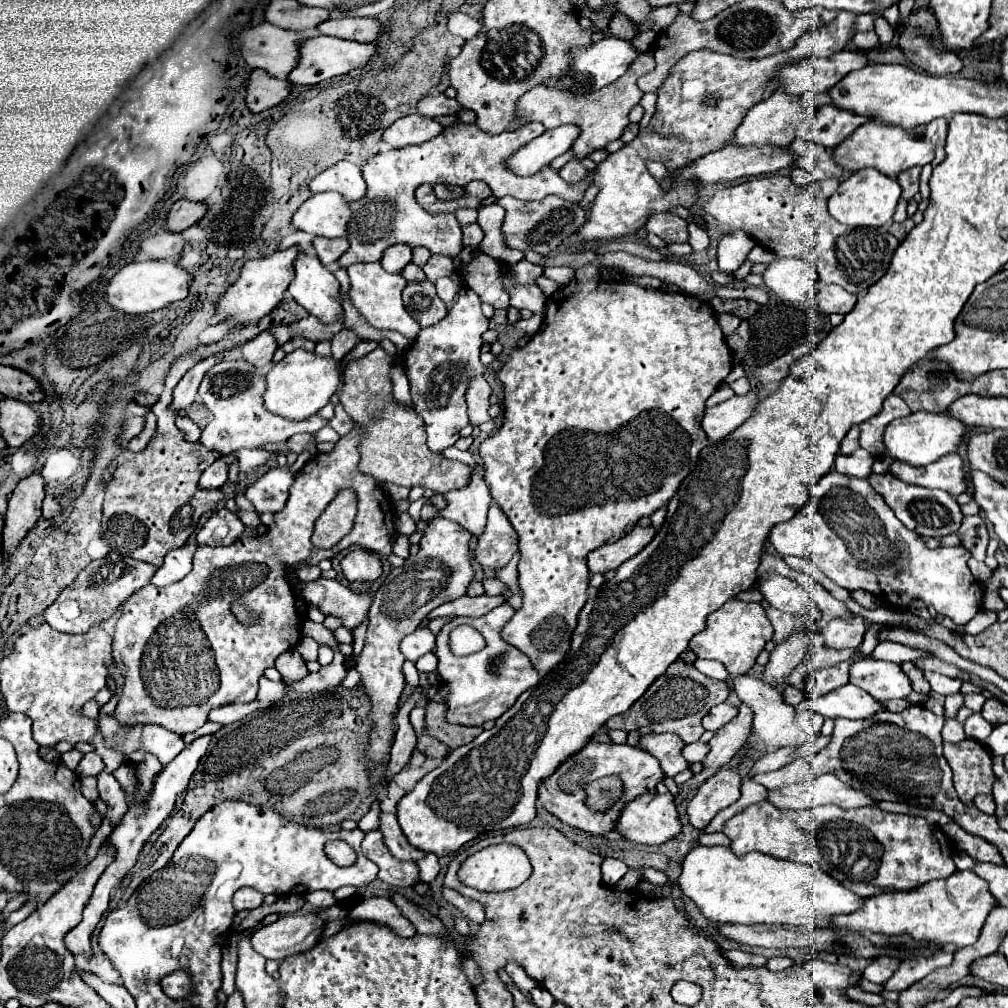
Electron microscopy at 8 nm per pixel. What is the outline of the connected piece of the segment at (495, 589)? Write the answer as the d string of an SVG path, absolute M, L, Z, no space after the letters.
M483 579L483 587L485 587L485 595L501 595L505 589L507 589L507 585L505 583L501 583L499 579Z

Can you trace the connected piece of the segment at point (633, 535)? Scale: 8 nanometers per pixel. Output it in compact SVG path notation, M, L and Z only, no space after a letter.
M637 525L623 539L609 543L609 545L601 545L599 549L595 549L587 555L589 571L591 573L607 573L611 569L617 569L621 563L625 563L627 559L637 555L653 539L653 535L655 535L653 527L639 527Z

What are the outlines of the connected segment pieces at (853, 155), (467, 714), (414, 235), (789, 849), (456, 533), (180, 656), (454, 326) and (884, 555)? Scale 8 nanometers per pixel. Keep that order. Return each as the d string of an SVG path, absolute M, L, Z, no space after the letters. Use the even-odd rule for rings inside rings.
M933 119L931 123L925 123L913 131L905 131L901 127L881 127L881 123L863 123L857 127L843 143L833 147L833 161L849 173L855 173L863 167L873 167L881 171L883 175L895 179L901 171L911 169L915 165L923 167L933 161L935 147L943 143L947 135L947 119Z
M505 601L503 605L495 607L483 617L471 619L471 617L455 617L447 625L443 625L439 637L437 637L437 647L435 653L439 657L439 673L443 679L443 685L449 687L447 695L447 721L457 723L457 725L483 725L489 719L499 719L521 693L527 689L535 687L539 683L539 673L535 671L531 659L521 653L519 649L511 647L509 643L503 641L501 631L505 624L511 619L515 609ZM457 625L473 625L479 629L487 641L487 647L479 653L467 655L467 657L457 657L449 649L449 635Z
M457 121L445 127L437 137L421 145L409 145L399 151L391 149L387 153L377 153L361 169L367 183L367 193L361 199L349 203L349 209L353 213L347 227L349 249L341 255L337 265L349 267L353 263L379 261L387 247L399 243L409 247L427 247L433 253L457 257L463 247L461 227L454 213L432 215L417 204L413 193L423 183L447 183L465 187L467 183L479 179L491 187L495 197L511 195L523 201L535 201L547 195L559 195L563 199L569 199L571 203L579 203L591 183L567 183L550 165L547 165L545 171L531 177L519 177L501 167L501 161L509 157L509 153L539 137L543 131L545 127L541 123L527 123L513 133L503 131L499 135L485 135L475 125Z
M767 801L749 805L745 811L731 817L723 833L731 839L731 849L737 855L745 855L749 851L767 853L771 857L799 861L813 867L819 867L835 881L839 881L849 891L855 891L859 897L879 895L885 891L909 891L925 885L927 881L949 877L955 873L955 863L951 859L951 841L943 835L939 827L925 823L921 817L911 815L893 815L885 813L877 807L861 807L861 809L841 809L837 805L823 805L807 811L789 811L777 809Z
M443 517L429 521L429 525L423 529L419 551L403 565L393 567L393 571L387 575L387 579L381 583L379 591L373 597L365 647L355 661L355 667L361 673L361 683L367 689L373 705L373 709L369 711L369 717L373 719L373 729L369 733L371 741L367 747L367 759L373 763L381 763L389 753L389 741L393 737L393 715L401 691L405 689L405 655L399 651L399 643L405 635L417 629L417 625L425 619L429 611L465 595L467 585L475 577L469 541L471 535L461 525Z
M353 427L347 435L343 435L335 443L329 455L317 453L305 467L295 475L295 483L291 487L291 495L283 511L275 513L275 523L267 529L265 535L259 535L253 527L245 527L245 533L229 547L207 547L199 545L193 555L193 569L181 581L175 581L167 587L145 585L137 593L133 593L121 607L121 615L115 625L113 635L113 657L121 667L123 675L123 695L117 703L115 715L123 719L123 723L157 723L169 727L175 733L197 731L205 721L211 709L231 705L231 703L251 703L257 697L257 681L267 667L275 665L275 659L293 649L301 637L301 625L293 625L293 617L297 615L293 585L289 581L289 571L297 571L301 565L317 565L323 559L333 559L349 545L361 545L369 551L375 551L387 557L393 551L393 503L383 493L381 485L369 475L357 473L360 461L358 451L361 439L365 437L363 427ZM351 487L357 493L359 507L355 525L341 543L331 549L317 549L311 543L313 527L321 509L329 505L329 501L337 495L339 489ZM233 599L243 599L243 603L257 611L261 623L257 625L241 625L229 611Z
M461 289L451 311L437 321L421 329L419 337L403 353L405 375L411 383L411 397L415 411L425 421L427 445L433 451L451 447L459 439L459 431L469 423L465 405L465 383L469 375L485 373L485 365L479 361L482 335L489 329L489 320L481 313L479 297L469 289Z
M837 471L827 473L811 485L809 501L797 511L797 515L791 521L779 523L771 529L769 541L783 555L797 555L813 561L833 583L845 587L847 591L863 589L877 595L877 599L881 599L883 603L887 603L889 595L889 603L893 603L893 609L901 609L903 597L905 609L909 609L911 601L921 599L927 607L934 607L939 615L945 615L953 619L953 623L963 625L977 615L983 603L983 585L975 583L975 577L967 565L971 553L963 545L927 549L923 539L915 531L909 531L893 515L893 511L889 511L889 505L881 499L881 495L877 495L877 491L873 491L869 481L865 479L847 477Z

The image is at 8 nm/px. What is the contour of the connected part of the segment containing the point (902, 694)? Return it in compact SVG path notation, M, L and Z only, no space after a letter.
M863 659L853 663L851 683L881 701L905 699L913 691L909 677L901 671L897 663L889 661Z

